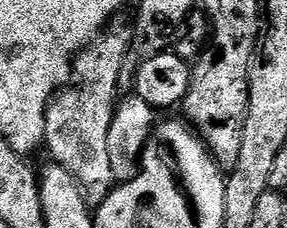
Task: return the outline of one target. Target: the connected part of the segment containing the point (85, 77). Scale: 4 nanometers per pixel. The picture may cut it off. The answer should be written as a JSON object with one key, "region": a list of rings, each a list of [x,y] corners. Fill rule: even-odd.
{"region":[[[115,17],[107,28],[94,38],[75,57],[73,71],[80,72],[66,87],[50,99],[46,108],[44,146],[49,150],[53,163],[64,167],[81,185],[88,207],[96,210],[116,187],[109,161],[108,131],[119,93],[119,74],[134,40],[133,25]]]}

